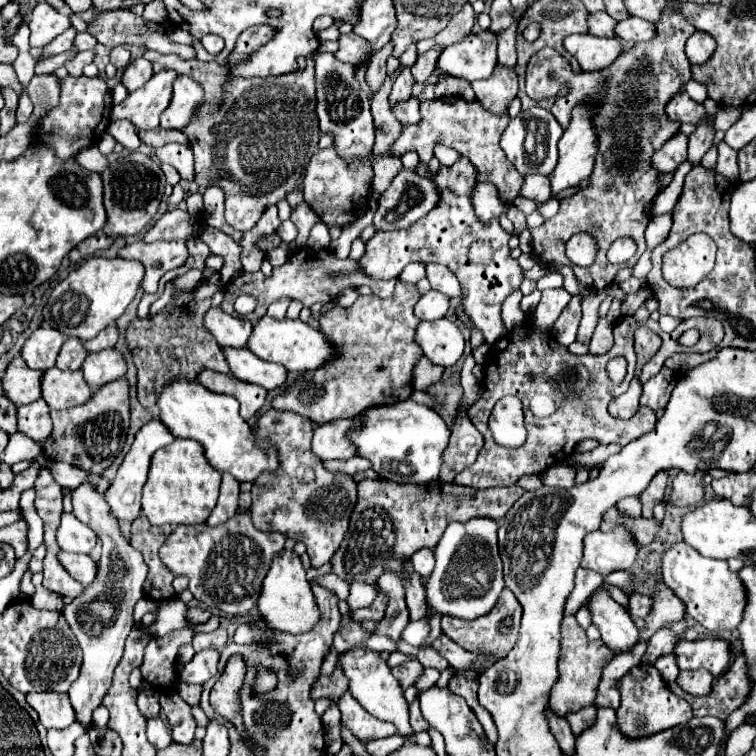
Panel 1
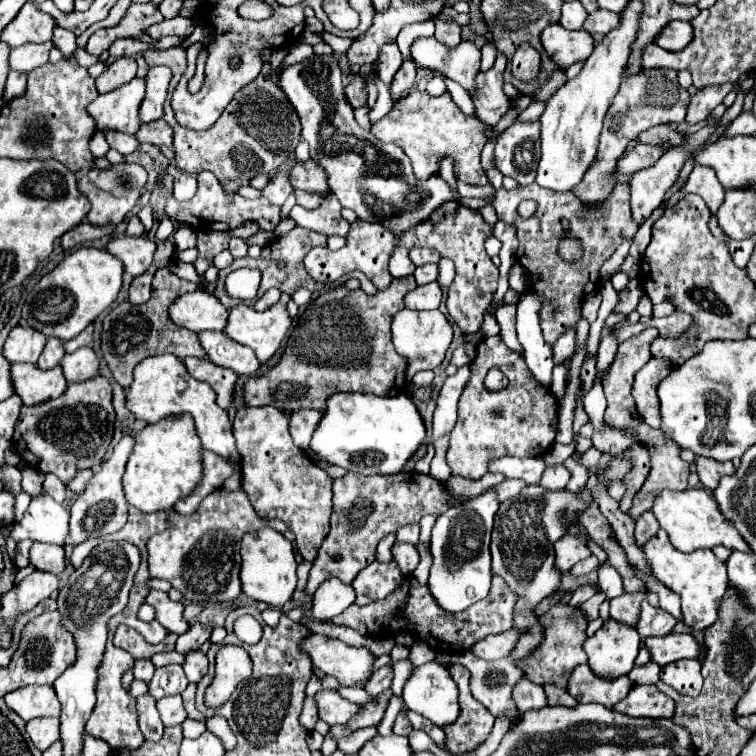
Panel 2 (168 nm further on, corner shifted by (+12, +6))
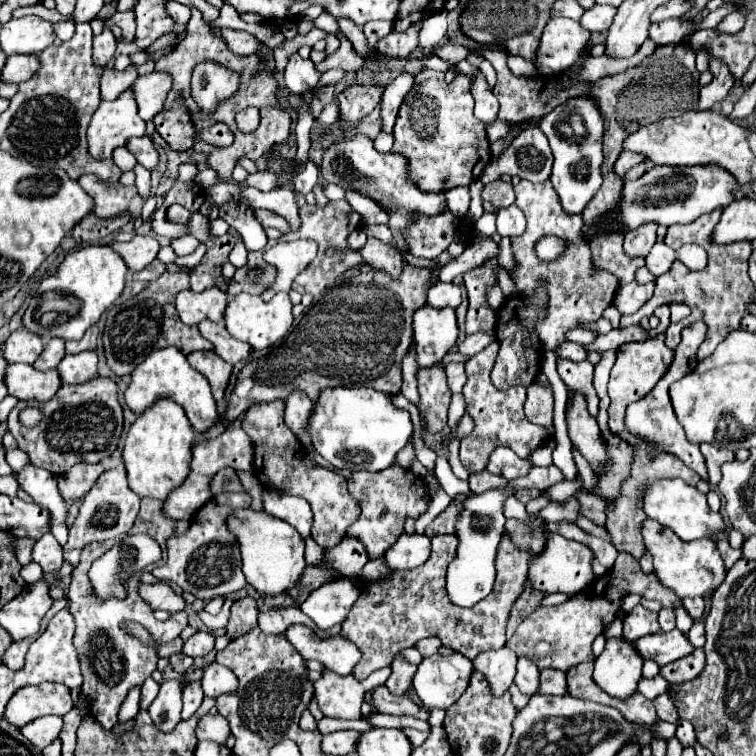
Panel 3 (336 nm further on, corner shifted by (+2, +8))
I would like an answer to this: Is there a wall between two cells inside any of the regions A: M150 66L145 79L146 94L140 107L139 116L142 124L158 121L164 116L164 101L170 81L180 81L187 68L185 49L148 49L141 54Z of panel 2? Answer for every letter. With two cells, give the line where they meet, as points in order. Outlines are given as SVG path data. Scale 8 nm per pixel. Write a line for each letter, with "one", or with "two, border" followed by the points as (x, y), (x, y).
A: two, border (150, 66), (166, 65), (171, 70), (172, 79)

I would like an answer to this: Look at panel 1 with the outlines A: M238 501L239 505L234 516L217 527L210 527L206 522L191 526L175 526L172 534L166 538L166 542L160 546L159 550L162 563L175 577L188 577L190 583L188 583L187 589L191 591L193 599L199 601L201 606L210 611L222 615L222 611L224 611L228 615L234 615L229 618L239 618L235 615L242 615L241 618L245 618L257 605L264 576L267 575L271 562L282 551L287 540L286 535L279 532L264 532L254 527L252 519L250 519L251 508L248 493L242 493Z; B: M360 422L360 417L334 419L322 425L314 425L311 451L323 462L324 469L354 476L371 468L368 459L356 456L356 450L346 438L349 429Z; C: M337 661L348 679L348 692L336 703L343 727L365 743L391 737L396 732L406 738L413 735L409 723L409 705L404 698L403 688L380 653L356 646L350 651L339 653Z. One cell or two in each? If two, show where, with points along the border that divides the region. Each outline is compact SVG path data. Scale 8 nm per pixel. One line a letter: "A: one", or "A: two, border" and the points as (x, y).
A: one
B: two, border (355, 456), (338, 459), (322, 461)
C: two, border (348, 692), (371, 714), (382, 720), (389, 721), (397, 731)

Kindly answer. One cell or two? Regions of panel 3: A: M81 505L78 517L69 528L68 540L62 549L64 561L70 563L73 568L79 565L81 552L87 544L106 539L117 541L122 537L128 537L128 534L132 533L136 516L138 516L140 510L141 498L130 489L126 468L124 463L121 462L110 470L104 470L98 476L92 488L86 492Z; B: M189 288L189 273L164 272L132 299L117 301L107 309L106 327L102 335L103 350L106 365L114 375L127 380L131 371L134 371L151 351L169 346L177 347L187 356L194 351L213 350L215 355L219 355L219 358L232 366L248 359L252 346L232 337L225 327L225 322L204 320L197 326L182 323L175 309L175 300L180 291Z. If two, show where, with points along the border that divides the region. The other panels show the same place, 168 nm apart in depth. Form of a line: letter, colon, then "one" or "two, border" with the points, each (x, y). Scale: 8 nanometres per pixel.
A: one
B: two, border (197, 325), (201, 336), (209, 342), (213, 349)

